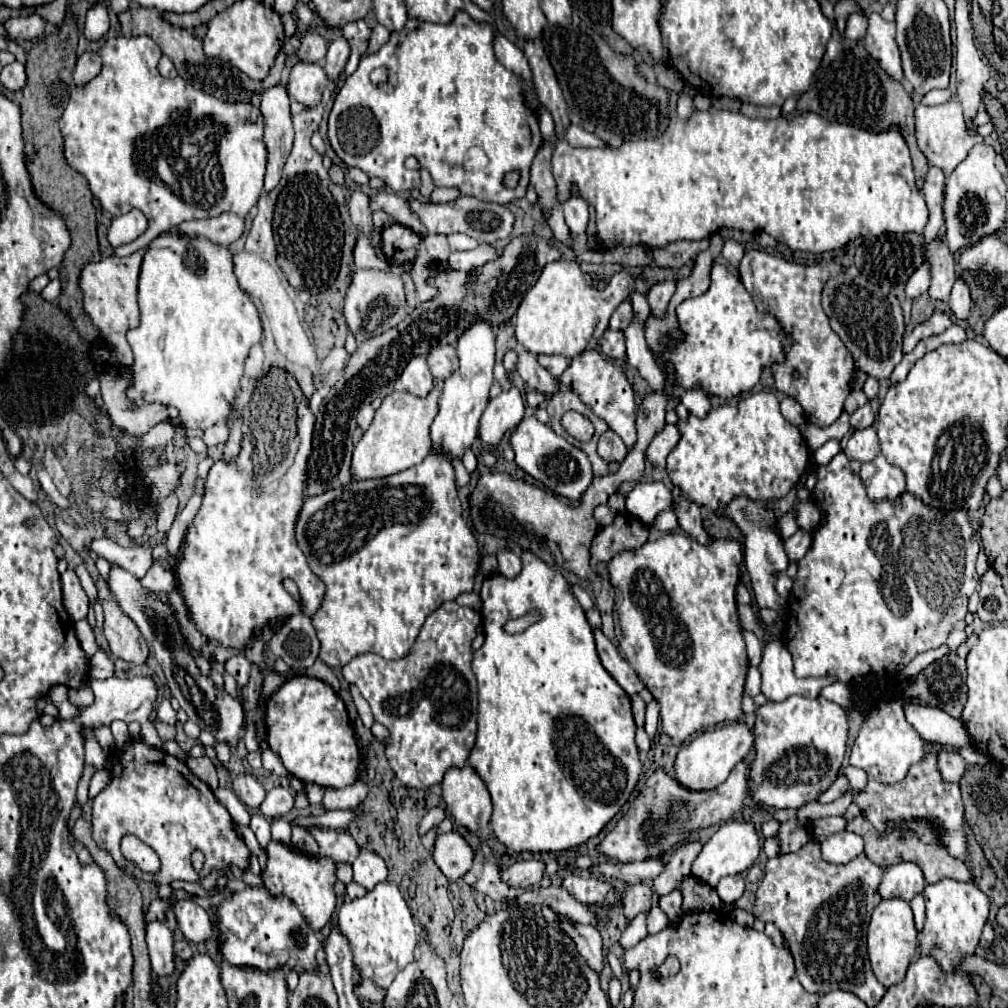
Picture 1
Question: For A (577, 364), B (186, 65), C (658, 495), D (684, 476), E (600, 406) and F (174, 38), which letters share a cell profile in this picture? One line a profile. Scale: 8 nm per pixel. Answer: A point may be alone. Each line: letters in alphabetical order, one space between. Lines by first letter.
A E
B F
C
D

